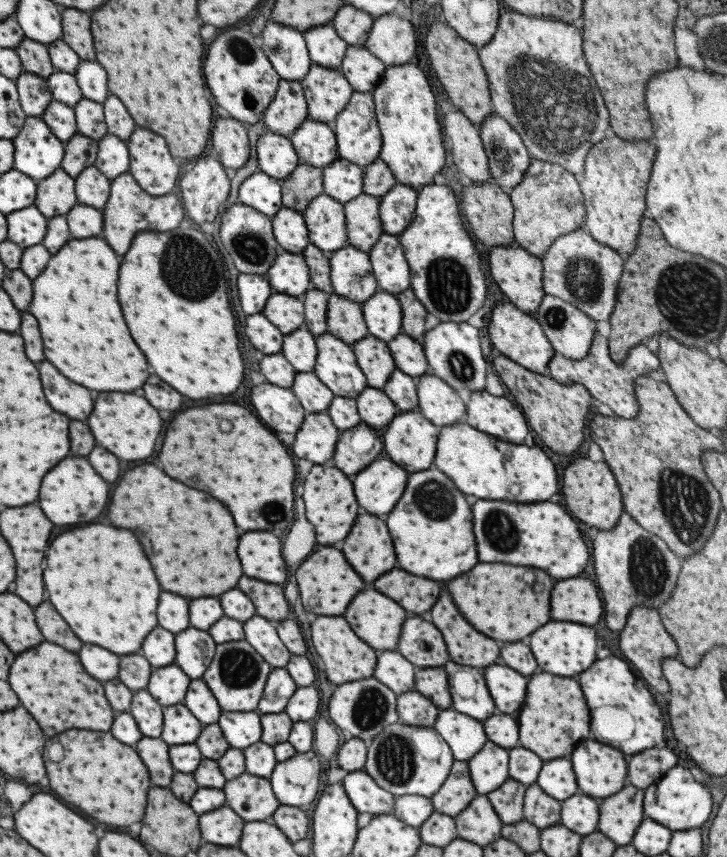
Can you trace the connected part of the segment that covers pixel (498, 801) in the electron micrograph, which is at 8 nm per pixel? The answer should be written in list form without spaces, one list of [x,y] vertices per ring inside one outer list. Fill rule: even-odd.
[[[507,779],[505,783],[486,794],[492,809],[503,824],[513,824],[522,819],[524,790],[527,786]]]

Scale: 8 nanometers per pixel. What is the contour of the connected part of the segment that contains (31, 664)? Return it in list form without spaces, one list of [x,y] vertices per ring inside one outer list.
[[[41,642],[15,656],[7,674],[11,690],[17,694],[19,704],[33,716],[45,736],[55,736],[69,728],[107,732],[113,712],[103,696],[101,682],[87,676],[75,654]]]

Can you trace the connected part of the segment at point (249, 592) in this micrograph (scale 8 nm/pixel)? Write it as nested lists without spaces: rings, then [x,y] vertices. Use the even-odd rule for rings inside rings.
[[[241,576],[237,584],[237,588],[253,602],[255,612],[274,623],[289,618],[287,616],[289,606],[283,598],[282,587],[283,585],[265,584],[247,576]]]

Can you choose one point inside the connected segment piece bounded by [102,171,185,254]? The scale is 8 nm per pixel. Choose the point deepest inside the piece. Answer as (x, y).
(128, 210)

